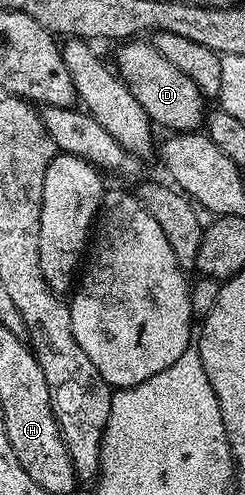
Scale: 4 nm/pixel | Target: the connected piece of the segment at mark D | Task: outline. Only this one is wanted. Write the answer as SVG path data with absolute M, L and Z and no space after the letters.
M143 37L118 44L119 52L115 55L114 70L123 84L141 101L141 109L151 118L152 124L171 127L172 132L199 131L205 123L205 97L201 89L193 81L193 77L185 77L169 57L165 57L155 48L154 42Z

